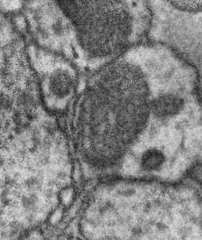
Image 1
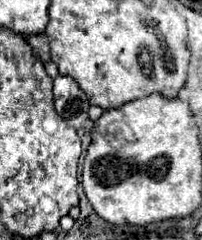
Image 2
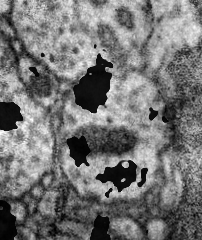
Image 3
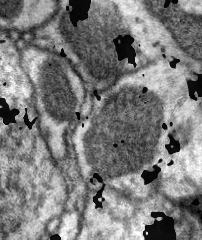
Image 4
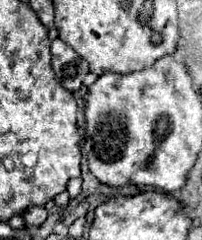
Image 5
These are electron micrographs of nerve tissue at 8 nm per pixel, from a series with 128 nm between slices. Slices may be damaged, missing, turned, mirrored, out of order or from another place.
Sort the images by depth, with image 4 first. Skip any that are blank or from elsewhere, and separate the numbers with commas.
4, 1, 5, 2, 3

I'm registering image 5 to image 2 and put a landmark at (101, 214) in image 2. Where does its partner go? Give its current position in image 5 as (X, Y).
(98, 186)

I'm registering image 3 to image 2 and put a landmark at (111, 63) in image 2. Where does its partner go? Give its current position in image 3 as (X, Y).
(76, 36)

